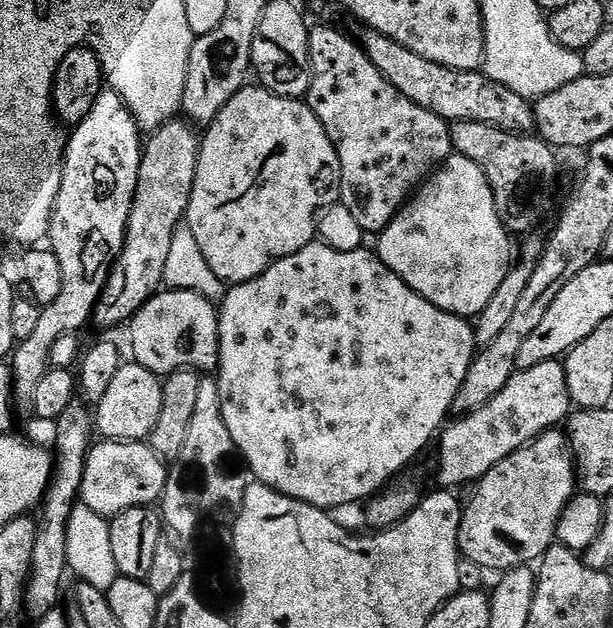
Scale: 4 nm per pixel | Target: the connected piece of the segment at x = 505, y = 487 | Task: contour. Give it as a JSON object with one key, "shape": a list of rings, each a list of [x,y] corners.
{"shape":[[[562,430],[541,432],[536,439],[492,466],[492,470],[477,481],[474,497],[462,514],[459,553],[479,569],[509,570],[541,561],[555,543],[562,512],[574,499],[579,484],[567,433]]]}

